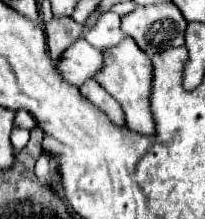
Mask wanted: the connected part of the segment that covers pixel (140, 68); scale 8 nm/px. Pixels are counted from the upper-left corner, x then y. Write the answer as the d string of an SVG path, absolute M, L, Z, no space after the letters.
M124 38L120 46L114 50L106 50L106 70L98 74L96 82L122 106L126 114L126 126L132 132L152 136L156 132L154 128L154 118L150 112L150 90L152 90L152 60L142 52L132 38Z

